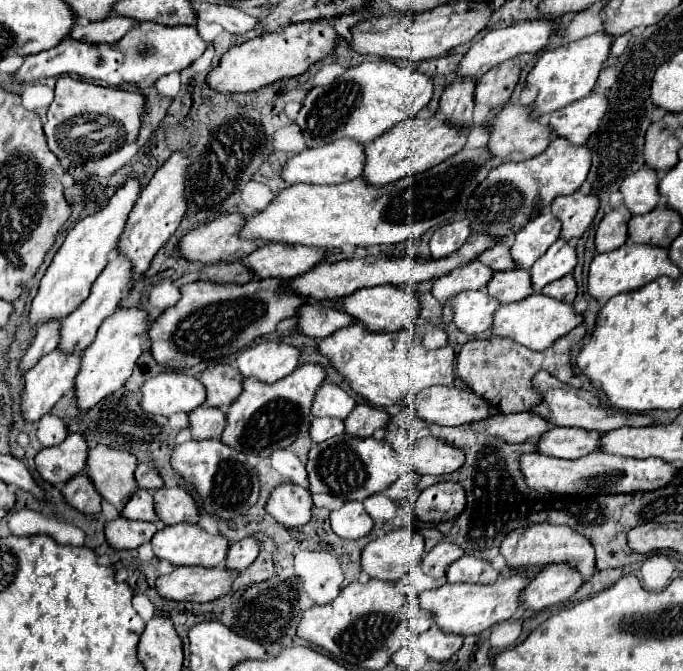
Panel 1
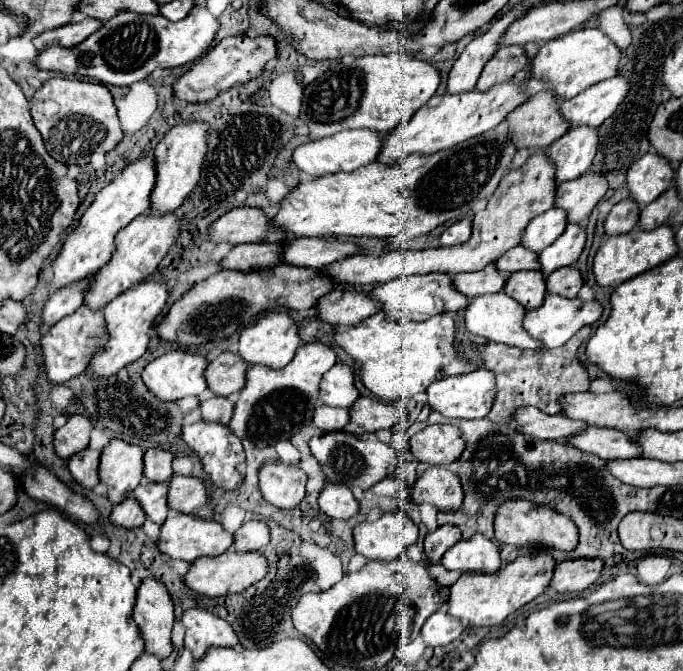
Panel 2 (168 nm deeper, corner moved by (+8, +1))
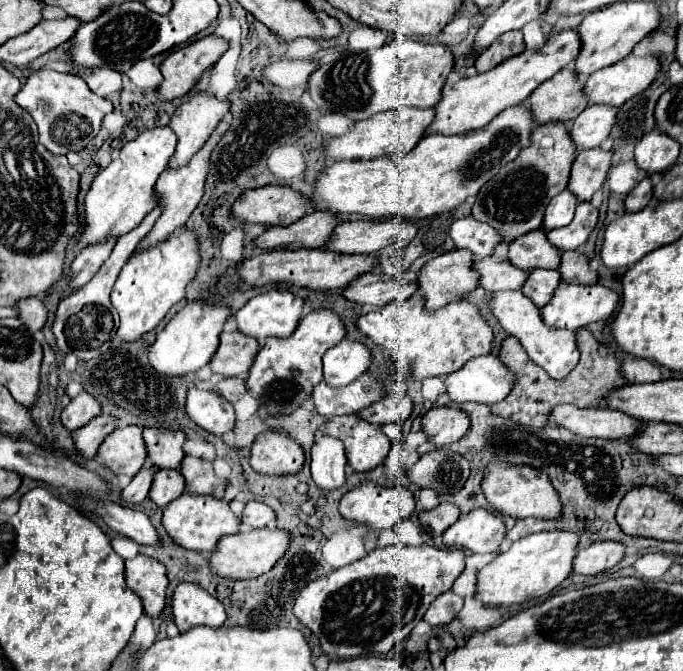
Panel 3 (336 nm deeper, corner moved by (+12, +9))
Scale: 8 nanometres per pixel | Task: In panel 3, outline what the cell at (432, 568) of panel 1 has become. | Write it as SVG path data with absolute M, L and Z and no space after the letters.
M442 502L442 504L440 504L438 508L434 508L434 510L420 512L418 518L420 518L422 528L424 528L434 540L438 540L438 538L444 534L444 530L458 520L458 516L460 516L460 510L458 510L454 504Z

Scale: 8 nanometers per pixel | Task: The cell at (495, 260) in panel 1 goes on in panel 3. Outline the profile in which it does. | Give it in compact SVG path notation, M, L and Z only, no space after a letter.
M532 230L508 246L508 260L512 260L512 264L524 272L532 268L554 270L560 264L560 252L546 240L542 230Z

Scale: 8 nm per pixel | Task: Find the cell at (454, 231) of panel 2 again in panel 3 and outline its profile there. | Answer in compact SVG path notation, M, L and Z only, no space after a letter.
M472 216L454 220L450 226L450 236L452 236L456 248L470 250L474 254L474 260L482 260L482 258L490 256L492 250L498 244L502 244L502 238L498 236L498 232L492 226L478 222Z

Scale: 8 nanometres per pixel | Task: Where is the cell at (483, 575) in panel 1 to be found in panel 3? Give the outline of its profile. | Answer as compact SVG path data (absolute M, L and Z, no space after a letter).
M476 508L460 516L458 522L444 532L442 542L448 548L486 554L486 552L496 552L504 536L506 528L502 524L502 516L492 514L484 508Z

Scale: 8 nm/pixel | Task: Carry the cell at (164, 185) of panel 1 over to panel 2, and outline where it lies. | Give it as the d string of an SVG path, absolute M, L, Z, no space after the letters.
M198 120L176 124L174 128L170 128L166 132L166 136L156 146L154 158L156 158L158 180L156 180L156 186L150 196L156 212L168 212L168 210L180 206L186 200L186 196L194 190L194 186L198 184L202 162L208 152L208 130L210 130L210 126L206 122L198 122Z

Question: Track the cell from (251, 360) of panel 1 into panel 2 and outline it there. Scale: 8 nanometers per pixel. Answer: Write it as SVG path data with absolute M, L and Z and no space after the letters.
M264 312L258 316L258 320L250 326L246 326L240 332L238 340L238 354L244 356L250 364L264 364L272 368L284 368L298 350L300 336L298 336L298 326L294 324L292 316L288 312Z

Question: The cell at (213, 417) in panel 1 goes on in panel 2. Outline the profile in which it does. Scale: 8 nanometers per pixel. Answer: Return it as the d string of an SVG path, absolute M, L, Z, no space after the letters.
M214 396L210 400L200 402L200 408L202 408L202 418L204 420L228 424L230 418L232 418L234 402L230 398L224 398L224 396Z

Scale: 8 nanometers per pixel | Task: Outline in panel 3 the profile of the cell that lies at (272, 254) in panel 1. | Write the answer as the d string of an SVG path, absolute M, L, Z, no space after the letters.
M398 218L344 222L334 228L324 248L340 254L372 254L390 244L403 249L412 241L416 230L416 223Z

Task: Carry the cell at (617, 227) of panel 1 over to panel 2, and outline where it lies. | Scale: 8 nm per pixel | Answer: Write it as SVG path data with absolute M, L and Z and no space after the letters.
M626 198L622 202L618 202L606 222L604 222L604 228L606 228L606 234L608 236L614 236L614 234L624 234L624 232L630 232L638 226L638 214L640 214L640 204L632 198Z

